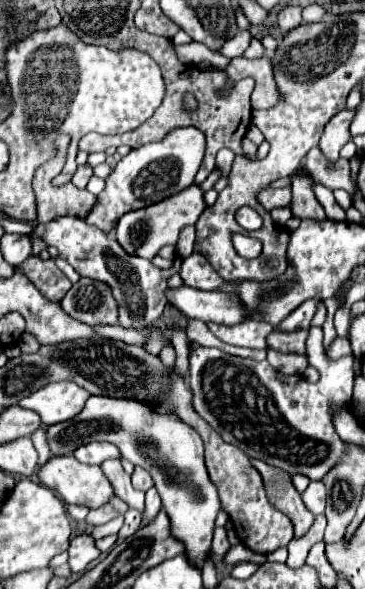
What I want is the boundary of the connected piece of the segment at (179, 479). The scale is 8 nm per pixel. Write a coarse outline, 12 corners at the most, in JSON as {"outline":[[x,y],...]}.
{"outline":[[89,397],[47,427],[53,457],[117,445],[155,481],[171,537],[213,557],[203,441],[141,401]]}

